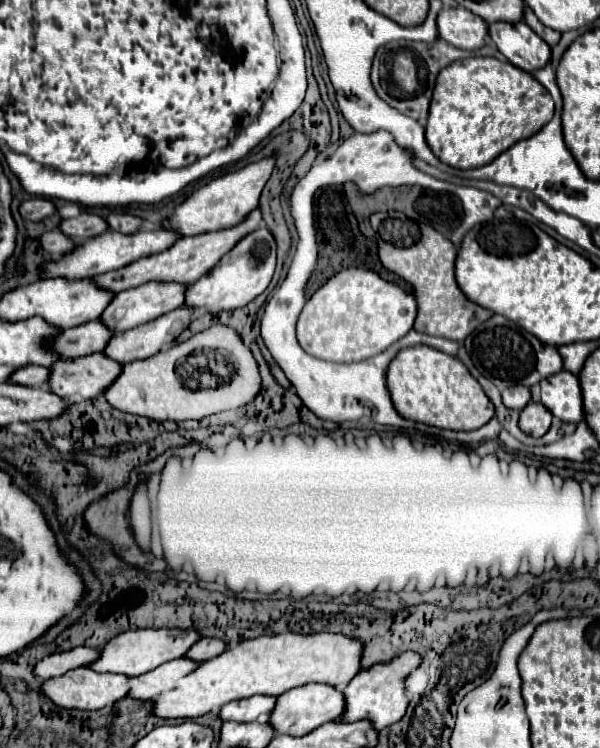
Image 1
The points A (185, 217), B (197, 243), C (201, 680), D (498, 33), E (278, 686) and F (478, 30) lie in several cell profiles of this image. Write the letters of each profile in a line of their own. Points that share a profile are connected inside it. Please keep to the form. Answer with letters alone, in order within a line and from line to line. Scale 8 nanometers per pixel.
A
B
C E
D
F

